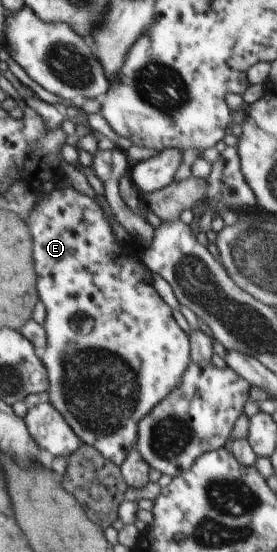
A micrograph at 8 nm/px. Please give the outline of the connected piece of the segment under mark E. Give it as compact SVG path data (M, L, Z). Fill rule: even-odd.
M73 187L55 190L49 193L44 200L36 199L36 206L29 217L28 227L34 237L34 265L36 265L36 275L38 275L38 293L40 293L42 303L46 305L46 313L48 313L46 321L43 323L47 333L47 346L40 357L46 366L49 379L49 391L45 398L62 414L82 443L91 445L106 459L120 466L132 446L137 442L139 421L180 383L182 374L191 362L189 337L174 320L172 308L163 300L163 297L160 297L156 288L148 282L145 277L146 265L142 263L140 256L124 257L122 243L120 244L116 240L103 209L95 199L78 192Z

